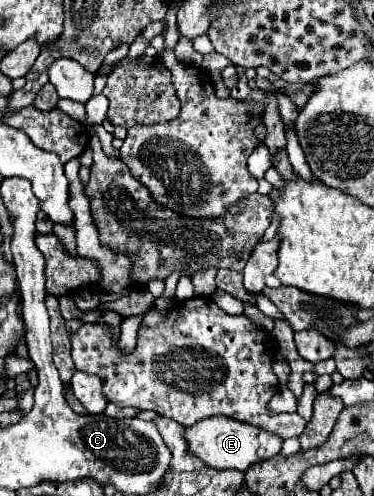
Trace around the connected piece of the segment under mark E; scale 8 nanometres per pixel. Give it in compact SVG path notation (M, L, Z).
M224 415L208 417L208 419L202 419L202 421L186 427L184 439L188 443L188 453L202 459L208 467L238 469L238 471L246 471L254 463L258 463L262 459L266 461L266 459L278 455L280 447L282 447L282 439L278 435L268 433L260 427L252 427L248 423L240 423L240 421L236 421L232 417L224 417Z

